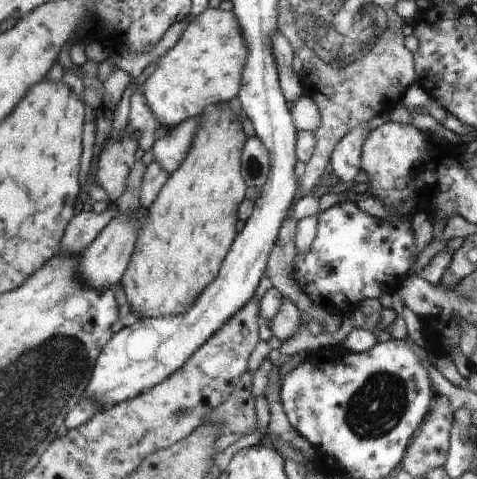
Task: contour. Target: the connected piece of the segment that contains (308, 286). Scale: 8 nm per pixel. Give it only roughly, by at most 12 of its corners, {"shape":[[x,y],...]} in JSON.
{"shape":[[351,200],[321,212],[293,278],[314,304],[350,315],[402,283],[410,221]]}

